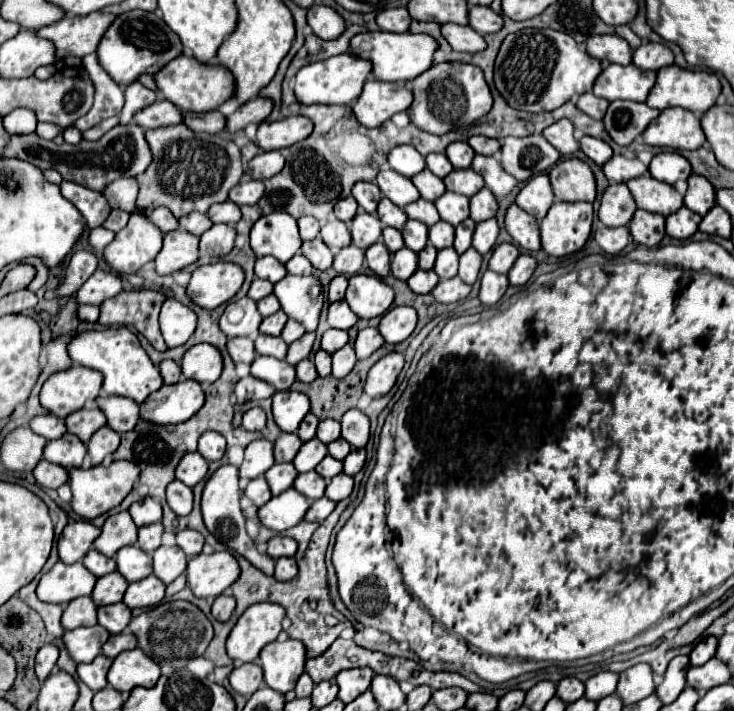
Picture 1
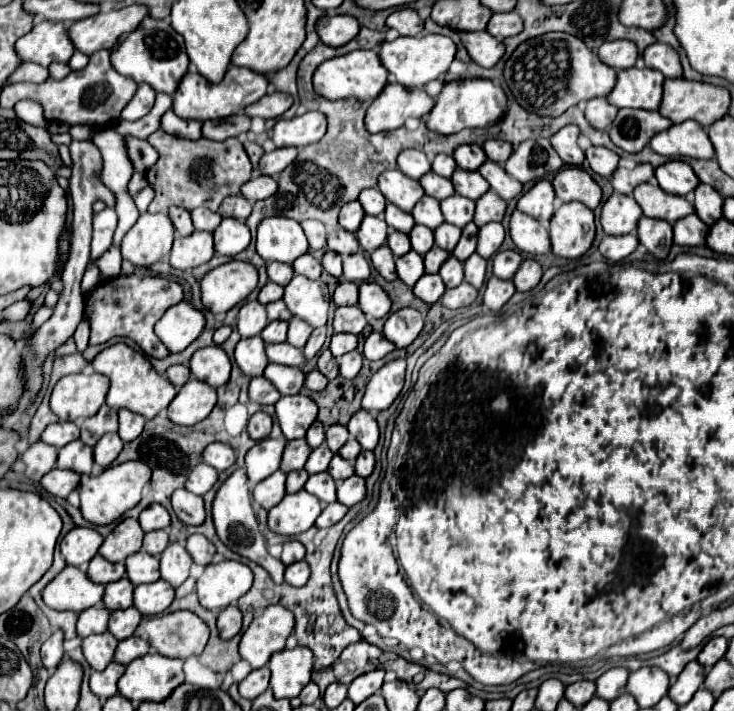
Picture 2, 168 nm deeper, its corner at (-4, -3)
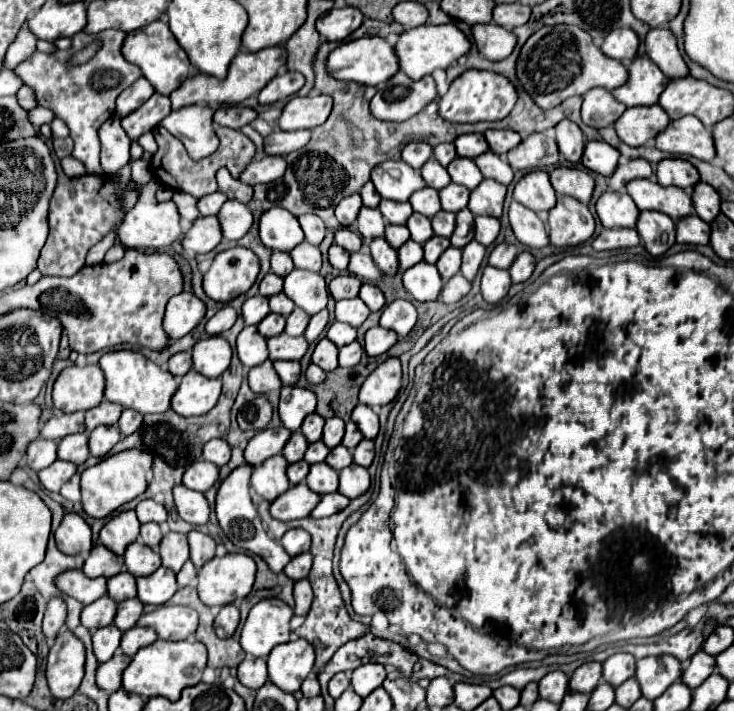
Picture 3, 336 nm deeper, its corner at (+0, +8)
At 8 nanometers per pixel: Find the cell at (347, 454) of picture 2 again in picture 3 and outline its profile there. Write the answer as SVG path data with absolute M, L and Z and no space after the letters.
M347 422L345 436L343 436L343 442L341 442L341 444L343 444L347 450L353 450L361 440L363 440L363 434L359 432L359 428L357 428L353 422Z

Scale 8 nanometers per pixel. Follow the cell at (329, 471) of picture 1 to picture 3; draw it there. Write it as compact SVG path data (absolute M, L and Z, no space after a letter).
M337 446L337 448L333 448L331 452L329 452L329 456L327 456L327 460L325 460L331 468L335 468L337 472L339 470L343 470L343 468L347 468L349 464L353 464L353 454L345 448L345 446Z

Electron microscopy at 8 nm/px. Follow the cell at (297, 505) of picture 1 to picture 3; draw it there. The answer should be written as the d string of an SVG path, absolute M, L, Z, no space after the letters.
M301 482L297 486L291 486L285 494L279 496L279 500L271 504L271 516L283 522L307 518L319 504L319 500L321 496L317 492L311 492L307 484Z

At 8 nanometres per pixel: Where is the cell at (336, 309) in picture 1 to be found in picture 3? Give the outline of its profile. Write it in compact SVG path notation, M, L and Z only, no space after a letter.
M351 298L351 300L339 300L335 306L335 318L339 322L347 322L353 328L359 328L369 316L369 308L361 298Z

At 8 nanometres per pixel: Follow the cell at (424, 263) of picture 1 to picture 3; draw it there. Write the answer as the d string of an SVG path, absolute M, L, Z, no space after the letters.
M433 236L433 238L429 238L429 240L423 244L423 248L425 248L425 262L435 264L435 262L439 260L439 256L441 256L449 246L451 246L449 240L443 238L443 236Z

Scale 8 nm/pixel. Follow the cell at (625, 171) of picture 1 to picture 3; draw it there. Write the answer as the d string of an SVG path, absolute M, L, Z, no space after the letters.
M627 160L617 166L613 176L609 178L609 188L613 192L625 192L625 184L635 178L651 178L653 166L647 160Z

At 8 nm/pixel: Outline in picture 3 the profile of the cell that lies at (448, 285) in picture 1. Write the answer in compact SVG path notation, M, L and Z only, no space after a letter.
M455 274L451 280L447 280L443 284L443 292L441 292L441 300L445 304L455 304L459 302L463 296L467 296L471 290L471 282L465 280L461 274Z

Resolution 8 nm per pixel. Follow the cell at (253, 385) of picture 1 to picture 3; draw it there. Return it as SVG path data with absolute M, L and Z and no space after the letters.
M265 360L263 364L249 370L249 386L257 394L269 394L273 390L281 390L283 382L279 382L279 376L273 368L273 362Z

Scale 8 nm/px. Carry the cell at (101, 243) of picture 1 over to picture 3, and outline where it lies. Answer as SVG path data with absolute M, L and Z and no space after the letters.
M119 116L107 120L101 130L101 168L109 174L113 170L121 170L129 162L129 144L131 140L119 126Z

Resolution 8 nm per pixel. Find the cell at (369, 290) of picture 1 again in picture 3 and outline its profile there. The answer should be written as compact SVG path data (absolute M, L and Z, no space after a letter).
M365 282L365 284L361 286L359 298L367 304L367 308L369 308L371 312L377 312L377 310L381 310L381 308L385 306L385 296L383 296L383 292L381 292L377 286L369 284L369 282Z

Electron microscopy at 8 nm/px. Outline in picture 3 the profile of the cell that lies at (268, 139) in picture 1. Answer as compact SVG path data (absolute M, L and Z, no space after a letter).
M319 94L319 96L293 96L287 106L283 108L283 114L279 118L279 128L281 130L313 130L321 126L329 112L331 112L333 100L331 96Z

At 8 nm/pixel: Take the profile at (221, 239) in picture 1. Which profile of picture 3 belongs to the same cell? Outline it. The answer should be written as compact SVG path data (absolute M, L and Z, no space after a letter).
M227 200L219 212L219 222L223 228L223 236L227 240L239 240L253 226L253 212L247 204L241 204L237 200Z

